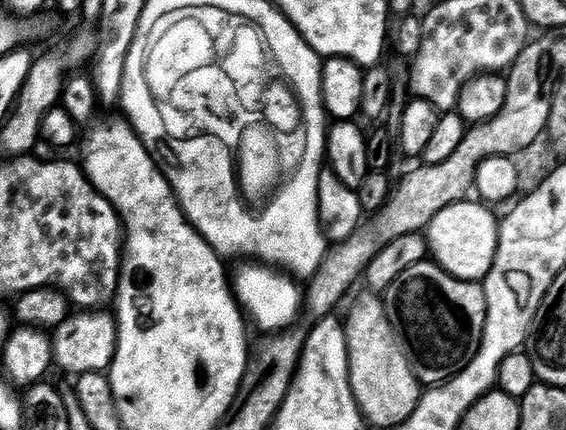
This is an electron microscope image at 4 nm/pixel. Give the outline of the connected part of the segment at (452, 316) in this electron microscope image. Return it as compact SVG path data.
M435 261L410 265L382 293L384 308L390 317L390 325L401 340L414 352L412 371L424 385L439 385L462 373L478 353L482 345L482 333L486 329L486 297L479 282L456 279L449 271L443 271Z

